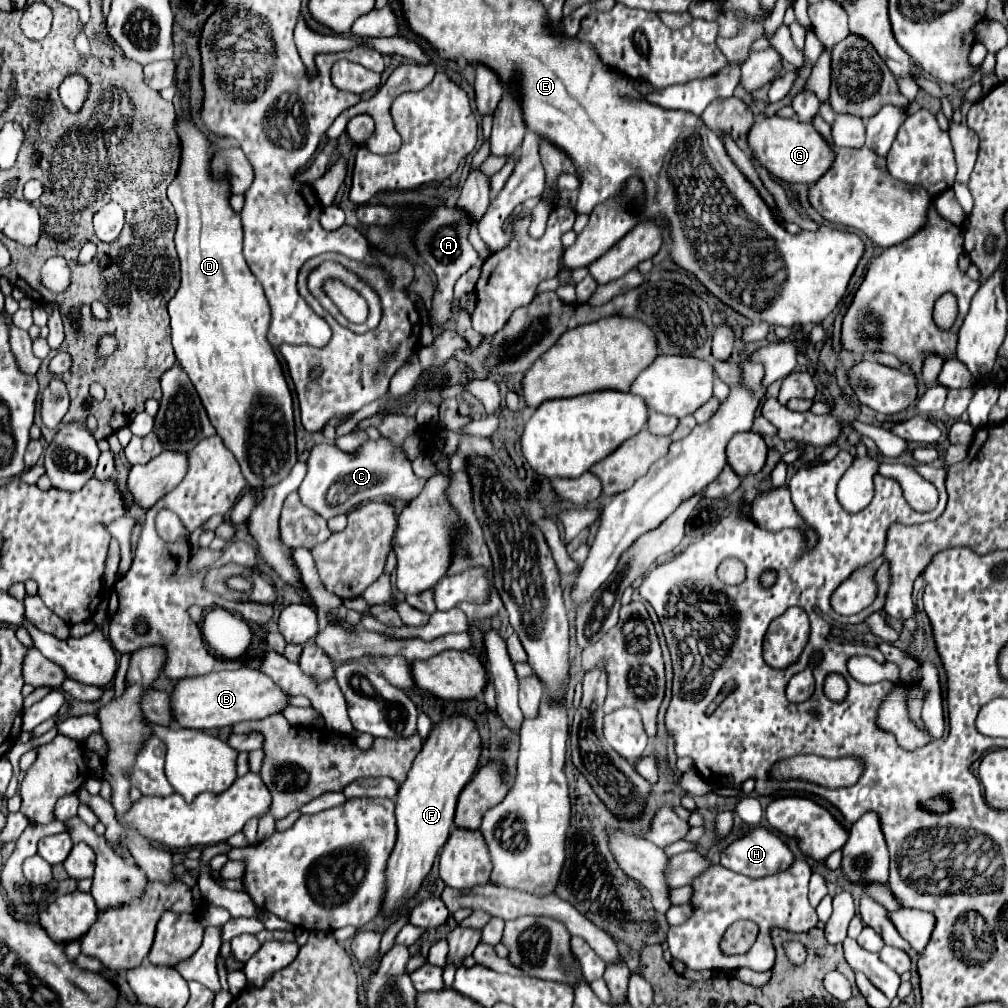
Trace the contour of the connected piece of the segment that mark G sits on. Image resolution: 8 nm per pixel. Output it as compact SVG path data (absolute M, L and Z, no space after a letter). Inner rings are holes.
M781 116L763 118L755 122L749 132L749 148L755 152L755 158L769 170L769 174L787 180L787 182L805 182L815 184L827 168L835 162L835 152L827 138L823 138L813 124L803 124L795 118L785 120Z

